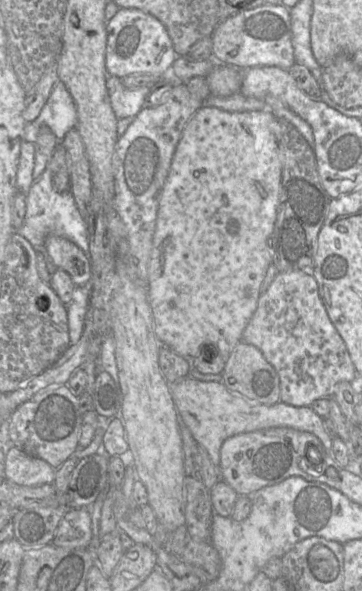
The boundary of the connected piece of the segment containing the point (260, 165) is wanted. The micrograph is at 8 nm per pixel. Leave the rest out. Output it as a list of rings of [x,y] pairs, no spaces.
[[[202,105],[187,122],[172,158],[170,170],[160,196],[152,250],[148,263],[148,301],[153,314],[154,331],[163,346],[180,356],[197,357],[205,344],[213,344],[227,360],[254,314],[260,297],[260,286],[270,264],[273,264],[271,239],[279,201],[282,164],[277,146],[277,117],[268,109],[228,112]]]

